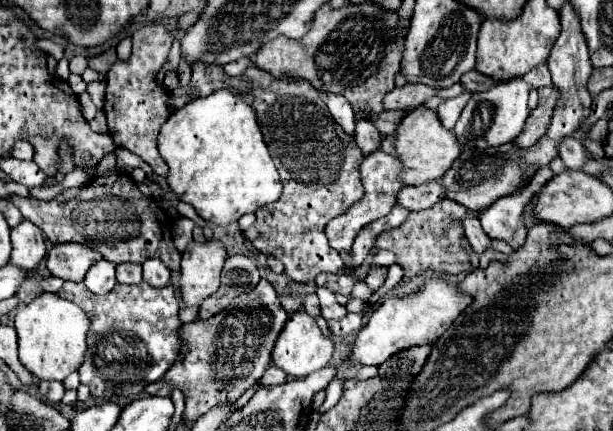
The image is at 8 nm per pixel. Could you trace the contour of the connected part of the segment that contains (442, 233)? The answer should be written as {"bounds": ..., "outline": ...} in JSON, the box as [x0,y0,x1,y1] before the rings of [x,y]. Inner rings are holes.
{"bounds":[369,199,469,277],"outline":[[[445,199],[437,205],[421,211],[413,211],[407,221],[401,227],[395,227],[391,231],[383,231],[369,253],[369,257],[375,257],[379,249],[389,249],[397,255],[397,263],[405,267],[405,277],[413,277],[417,273],[423,273],[425,269],[433,269],[435,275],[457,275],[465,273],[469,269],[469,257],[461,249],[459,241],[463,239],[461,233],[461,217],[465,215],[463,205],[457,201]]]}

